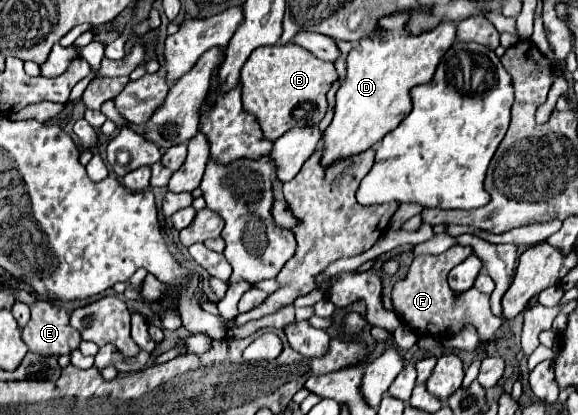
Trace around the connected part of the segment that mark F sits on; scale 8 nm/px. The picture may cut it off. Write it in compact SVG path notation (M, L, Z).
M454 246L454 248L450 248L442 254L436 254L436 256L430 256L430 254L416 256L404 282L398 282L394 286L394 292L392 292L394 308L402 314L404 322L412 324L416 334L446 338L446 336L458 334L468 322L472 322L476 326L478 334L482 338L490 340L494 336L494 332L502 326L502 320L496 318L490 310L490 296L488 294L482 294L476 288L470 288L462 296L454 296L448 282L446 282L448 272L454 266L458 266L460 262L464 262L470 254L472 254L470 246Z

